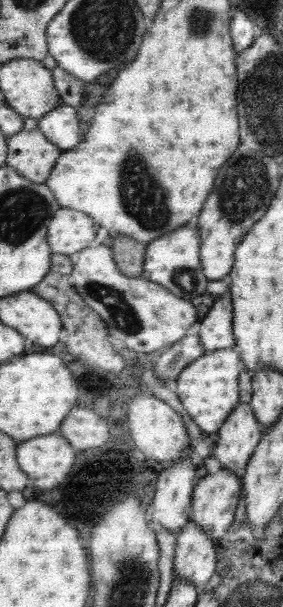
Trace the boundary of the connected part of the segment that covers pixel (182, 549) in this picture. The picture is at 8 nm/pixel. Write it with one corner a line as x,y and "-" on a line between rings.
189,522
176,534
174,578
185,580
199,591
215,575
216,541
211,540
197,524

